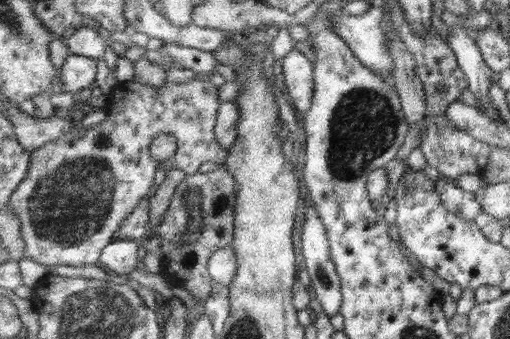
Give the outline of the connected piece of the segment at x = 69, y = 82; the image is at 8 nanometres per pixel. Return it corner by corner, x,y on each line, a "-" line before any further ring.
70,55
62,67
64,79
64,90
75,97
77,92
87,88
95,82
97,76
97,60

